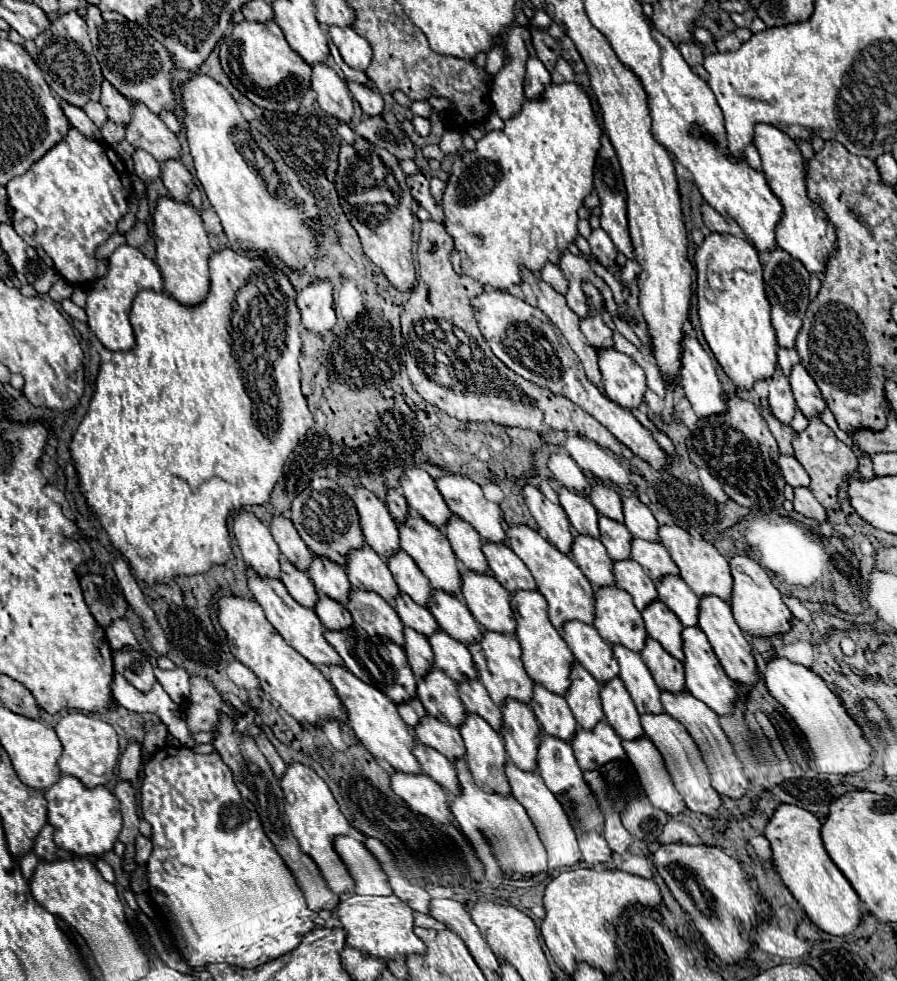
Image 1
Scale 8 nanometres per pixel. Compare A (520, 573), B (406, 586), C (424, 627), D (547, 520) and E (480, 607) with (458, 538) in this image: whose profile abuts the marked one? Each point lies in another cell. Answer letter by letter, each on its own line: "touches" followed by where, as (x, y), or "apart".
A: touches (484, 556)
B: apart
C: apart
D: apart
E: touches (476, 571)

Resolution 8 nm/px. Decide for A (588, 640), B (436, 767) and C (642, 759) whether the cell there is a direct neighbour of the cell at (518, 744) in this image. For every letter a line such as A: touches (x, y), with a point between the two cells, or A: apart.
A: apart
B: apart
C: apart

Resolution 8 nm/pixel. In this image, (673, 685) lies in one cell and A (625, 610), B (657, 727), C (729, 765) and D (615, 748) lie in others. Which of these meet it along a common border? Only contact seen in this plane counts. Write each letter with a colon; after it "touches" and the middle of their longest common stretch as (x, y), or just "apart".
A: touches (643, 644)
B: apart
C: touches (672, 691)
D: apart

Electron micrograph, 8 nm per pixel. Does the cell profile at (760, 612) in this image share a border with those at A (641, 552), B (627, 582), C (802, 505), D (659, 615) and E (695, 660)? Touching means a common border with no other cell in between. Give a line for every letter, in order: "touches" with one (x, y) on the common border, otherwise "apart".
A: apart
B: apart
C: apart
D: apart
E: apart

